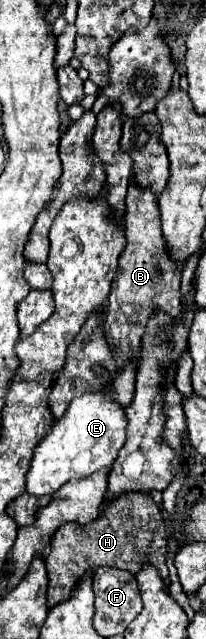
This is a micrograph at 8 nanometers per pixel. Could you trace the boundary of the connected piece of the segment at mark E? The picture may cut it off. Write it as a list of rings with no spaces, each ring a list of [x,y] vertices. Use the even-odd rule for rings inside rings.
[[[104,390],[104,392],[88,392],[82,394],[78,398],[74,398],[64,414],[62,420],[58,420],[52,430],[48,432],[48,436],[36,446],[28,474],[26,474],[26,492],[32,496],[50,496],[54,494],[58,488],[62,488],[70,478],[86,478],[92,476],[96,470],[100,468],[110,468],[120,452],[120,448],[126,442],[126,414],[124,408],[116,402],[110,400],[112,392]]]

